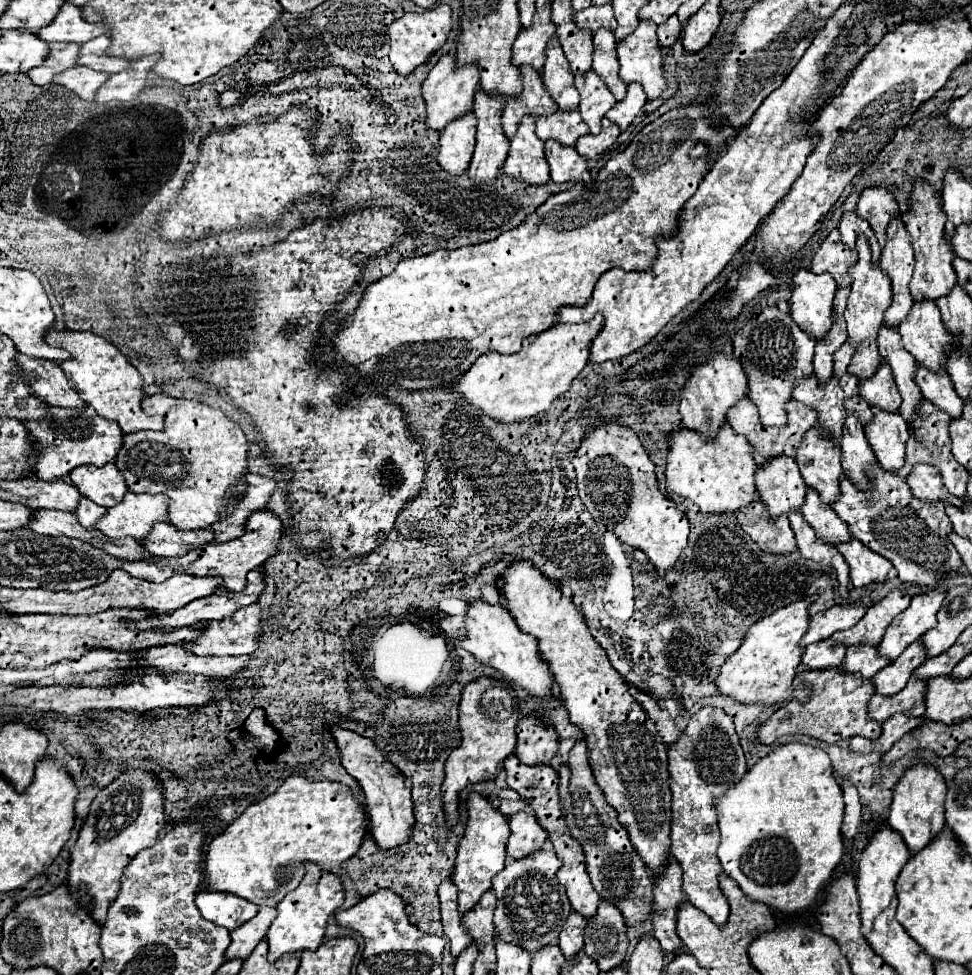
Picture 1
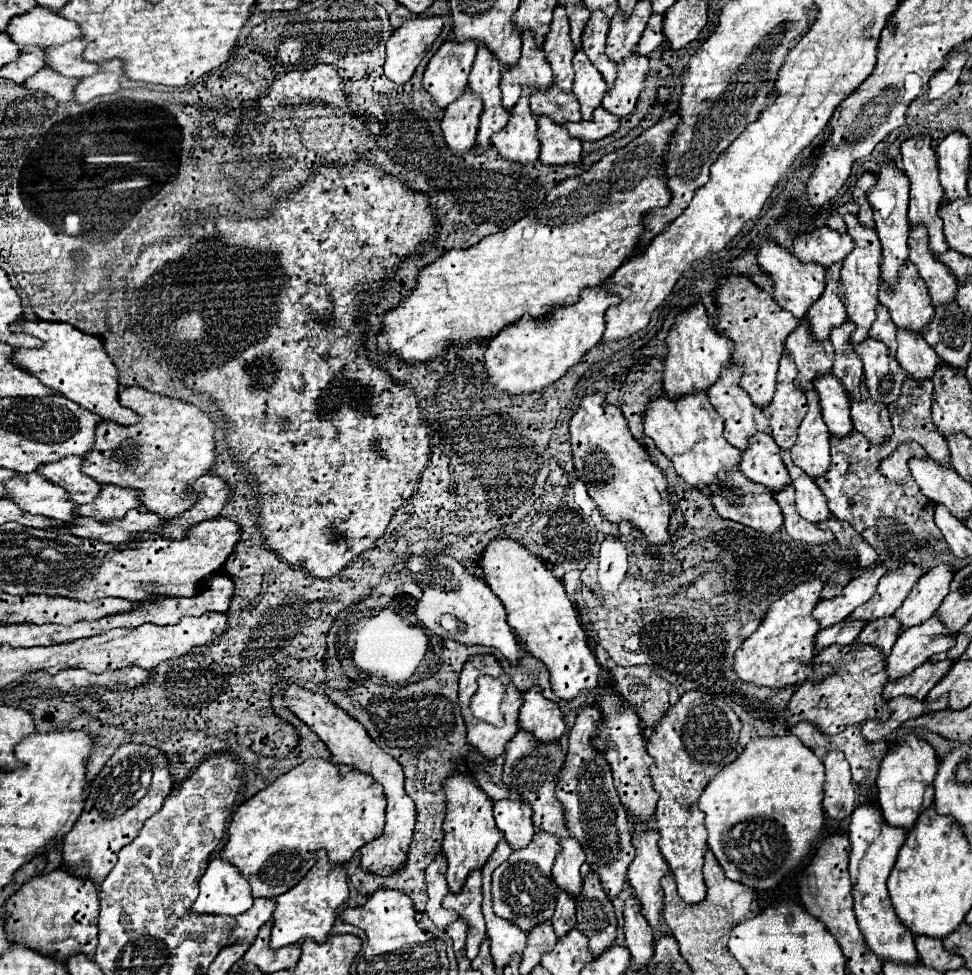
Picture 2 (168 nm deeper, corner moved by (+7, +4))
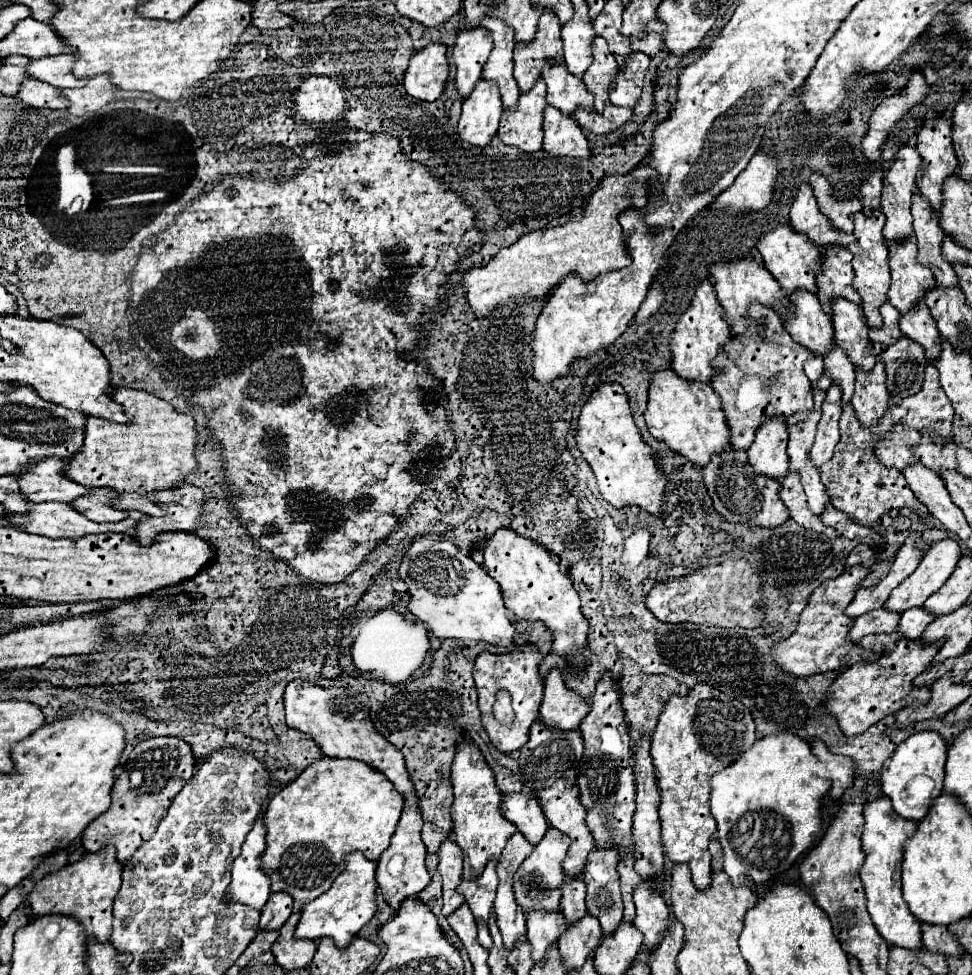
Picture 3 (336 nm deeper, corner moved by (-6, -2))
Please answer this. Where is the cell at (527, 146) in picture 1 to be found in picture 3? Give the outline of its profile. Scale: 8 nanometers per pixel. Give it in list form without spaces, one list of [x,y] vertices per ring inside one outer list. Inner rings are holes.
[[[536,80],[534,88],[520,94],[512,110],[502,112],[498,136],[504,144],[516,146],[524,152],[542,148],[542,110],[546,106],[546,84]]]

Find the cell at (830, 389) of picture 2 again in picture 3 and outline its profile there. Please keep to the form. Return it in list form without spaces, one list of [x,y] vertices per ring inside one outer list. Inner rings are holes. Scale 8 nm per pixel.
[[[840,346],[832,348],[828,354],[824,354],[824,374],[818,380],[818,388],[822,392],[828,390],[832,384],[842,384],[842,400],[844,404],[850,402],[854,394],[854,364],[848,360],[844,350]]]

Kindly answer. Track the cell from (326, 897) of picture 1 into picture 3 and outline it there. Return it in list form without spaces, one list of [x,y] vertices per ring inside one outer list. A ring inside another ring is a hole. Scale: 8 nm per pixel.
[[[352,852],[346,858],[346,870],[340,874],[328,892],[324,892],[320,898],[308,902],[308,906],[302,906],[302,918],[296,928],[296,938],[334,938],[336,946],[346,946],[352,942],[352,938],[360,932],[362,926],[366,926],[372,916],[376,914],[376,862],[368,860],[362,852]]]

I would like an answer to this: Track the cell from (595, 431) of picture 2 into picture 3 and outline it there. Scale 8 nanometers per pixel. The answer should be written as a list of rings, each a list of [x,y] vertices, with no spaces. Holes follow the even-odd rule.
[[[604,382],[584,402],[576,428],[576,444],[584,460],[592,466],[604,500],[616,508],[634,504],[654,516],[662,512],[666,478],[656,466],[652,448],[642,440],[634,424],[628,396],[620,384]]]

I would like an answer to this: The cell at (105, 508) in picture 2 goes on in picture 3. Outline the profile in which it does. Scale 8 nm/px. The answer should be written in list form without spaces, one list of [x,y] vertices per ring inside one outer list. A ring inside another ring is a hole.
[[[90,488],[88,494],[82,498],[76,498],[70,502],[72,508],[76,508],[80,514],[84,514],[92,522],[118,522],[128,518],[128,512],[116,510],[112,506],[112,500],[116,500],[118,494],[108,488]]]

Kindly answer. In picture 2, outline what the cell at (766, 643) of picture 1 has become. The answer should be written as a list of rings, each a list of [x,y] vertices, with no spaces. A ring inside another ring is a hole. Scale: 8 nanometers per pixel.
[[[821,580],[805,582],[769,606],[759,628],[745,638],[733,656],[733,672],[741,682],[767,688],[783,688],[799,682],[799,674],[803,674],[807,662],[815,656],[813,640],[815,632],[819,632],[819,622],[815,622],[811,610],[819,602],[821,588]]]

